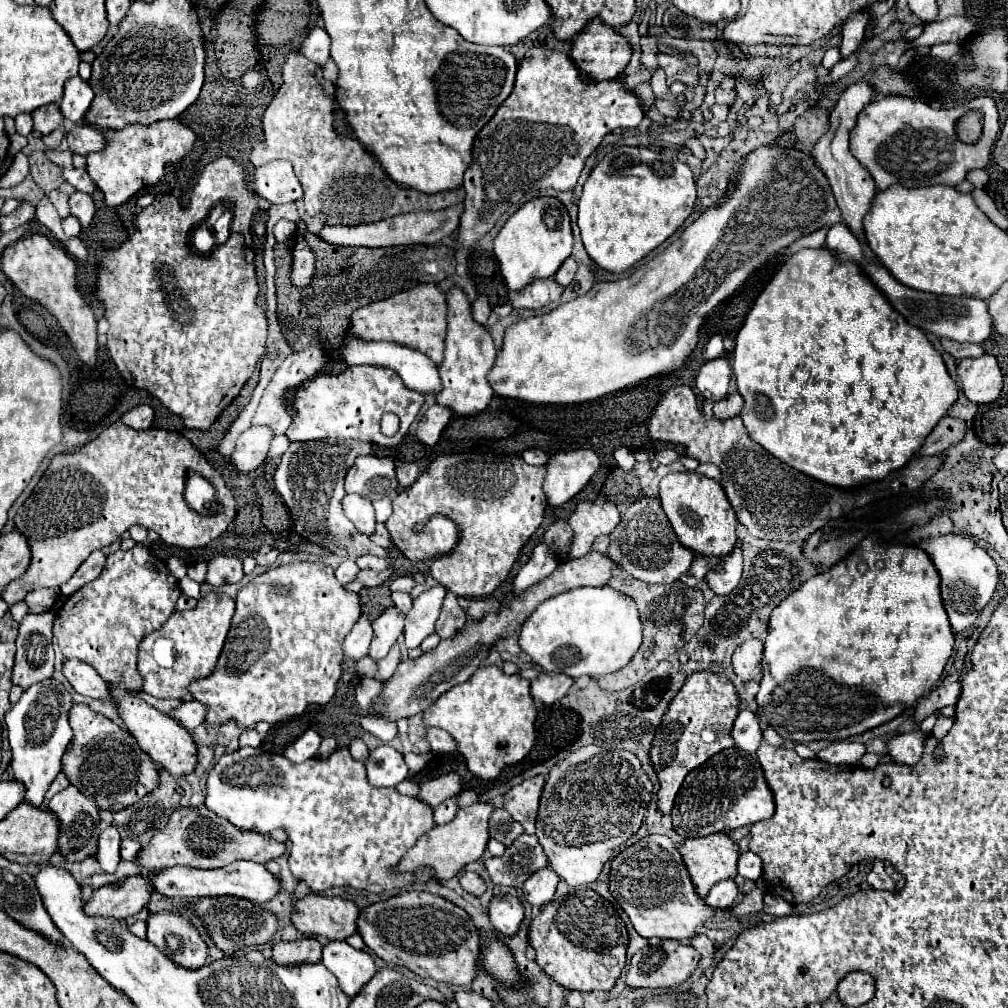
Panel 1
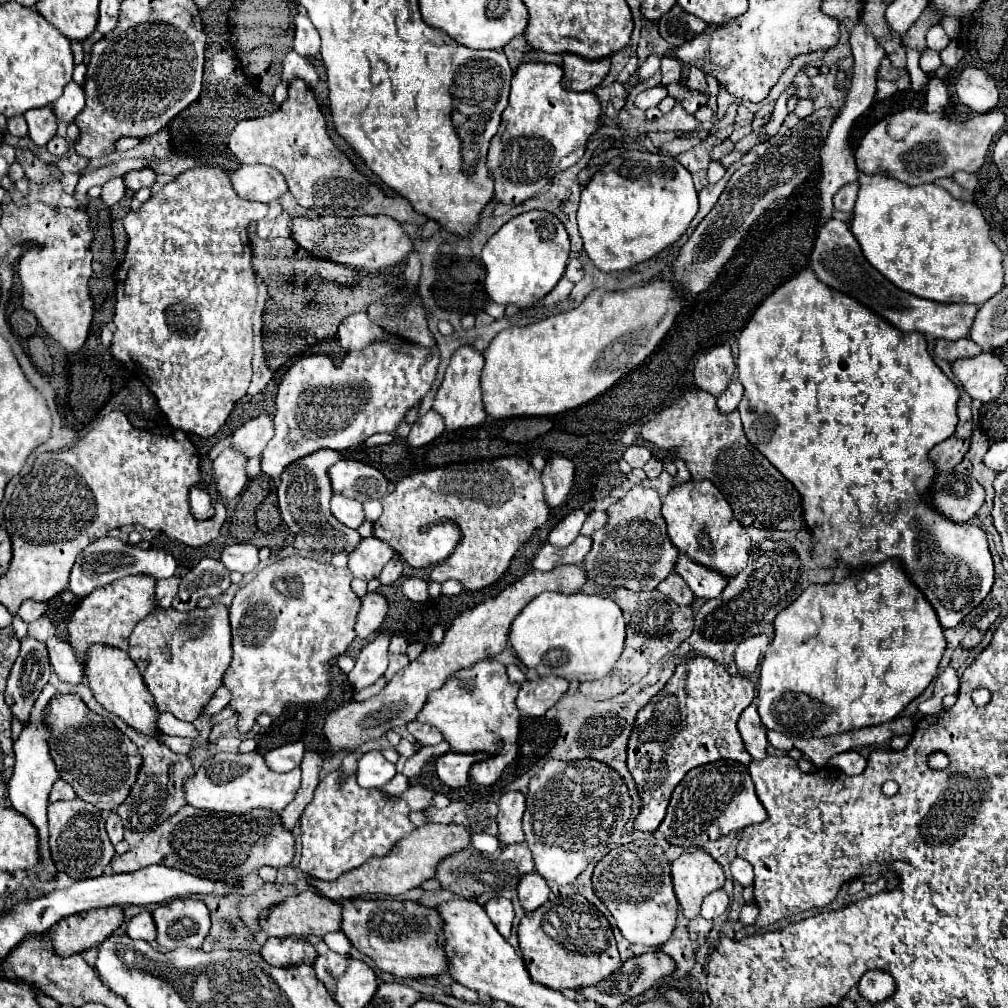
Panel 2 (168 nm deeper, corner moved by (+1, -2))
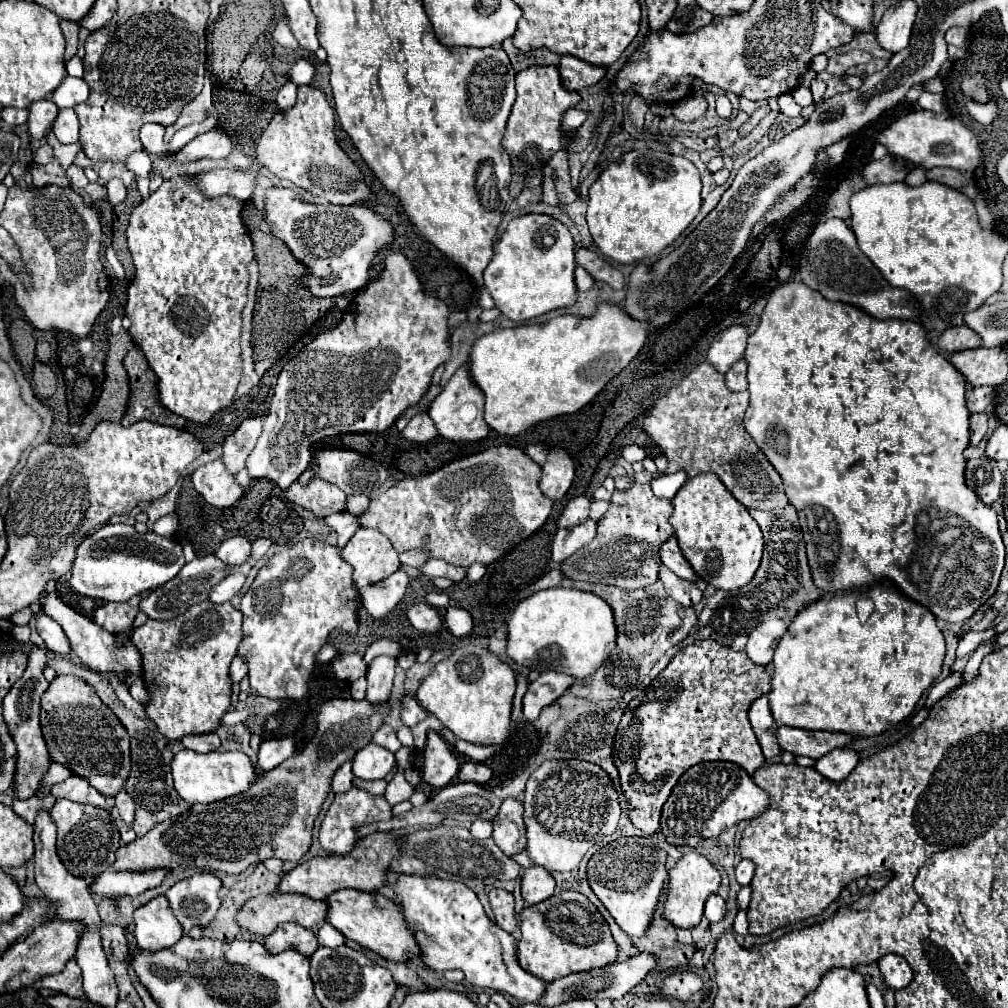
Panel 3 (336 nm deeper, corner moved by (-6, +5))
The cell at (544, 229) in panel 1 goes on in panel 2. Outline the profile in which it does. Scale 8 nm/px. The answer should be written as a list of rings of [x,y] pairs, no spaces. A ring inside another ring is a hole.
[[[543,210],[515,216],[495,232],[483,246],[481,262],[485,266],[485,292],[491,302],[501,306],[531,308],[549,294],[565,272],[569,260],[569,236],[557,216]]]

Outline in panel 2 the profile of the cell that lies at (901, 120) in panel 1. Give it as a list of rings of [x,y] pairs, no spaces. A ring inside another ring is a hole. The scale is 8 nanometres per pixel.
[[[903,110],[897,114],[887,116],[885,120],[877,122],[861,140],[857,148],[857,168],[865,174],[889,174],[891,178],[897,178],[905,184],[927,184],[937,178],[947,178],[957,170],[963,172],[977,172],[987,156],[989,144],[993,136],[1001,130],[1005,124],[1005,116],[1001,110],[989,110],[985,114],[977,114],[967,122],[951,122],[941,112],[921,112],[921,110]]]

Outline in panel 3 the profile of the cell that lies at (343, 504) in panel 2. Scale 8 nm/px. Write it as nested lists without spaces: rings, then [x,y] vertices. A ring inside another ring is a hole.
[[[318,477],[312,479],[306,487],[302,487],[300,483],[292,483],[286,495],[290,501],[316,513],[316,517],[328,517],[332,513],[346,511],[346,493],[340,491],[340,487]]]

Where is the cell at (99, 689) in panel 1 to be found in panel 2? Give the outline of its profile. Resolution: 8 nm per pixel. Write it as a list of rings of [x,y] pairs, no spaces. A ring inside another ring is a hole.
[[[57,636],[47,638],[45,644],[47,644],[47,652],[49,652],[49,662],[51,662],[53,670],[57,672],[57,676],[63,682],[79,684],[83,680],[83,664],[75,656],[73,648]]]

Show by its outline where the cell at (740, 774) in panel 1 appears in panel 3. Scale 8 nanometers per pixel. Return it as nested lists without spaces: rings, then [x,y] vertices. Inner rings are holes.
[[[708,761],[690,767],[676,783],[672,795],[664,803],[660,829],[666,841],[672,845],[694,847],[702,839],[716,837],[724,829],[760,817],[770,807],[770,797],[766,791],[758,789],[752,775],[748,775],[740,765],[728,761]]]

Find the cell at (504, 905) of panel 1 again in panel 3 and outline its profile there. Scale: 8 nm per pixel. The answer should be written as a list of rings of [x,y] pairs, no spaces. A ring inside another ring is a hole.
[[[492,889],[490,891],[490,905],[492,905],[492,911],[494,911],[496,923],[502,929],[506,929],[508,933],[512,933],[518,927],[512,893],[508,893],[504,889]]]

